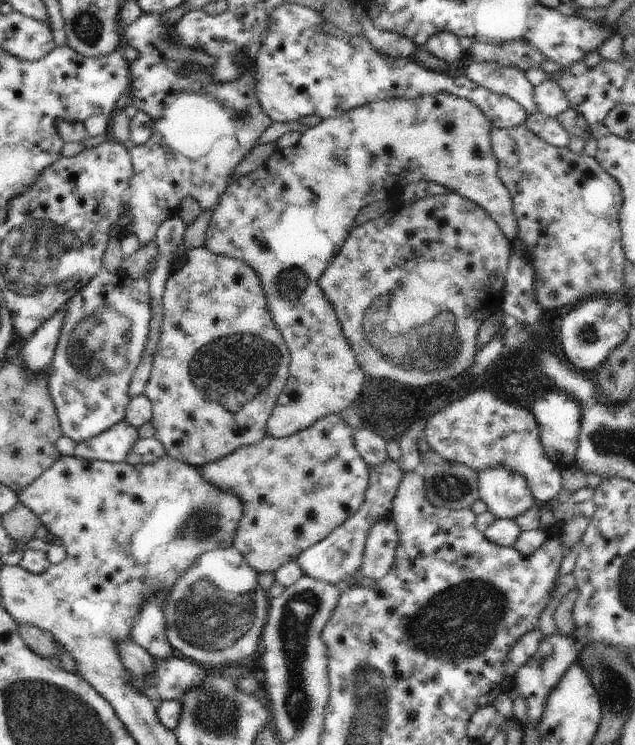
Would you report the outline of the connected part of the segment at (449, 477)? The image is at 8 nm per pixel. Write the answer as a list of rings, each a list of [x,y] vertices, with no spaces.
[[[438,453],[421,454],[421,471],[424,475],[426,496],[437,507],[470,509],[479,498],[479,472],[462,463],[444,460]]]

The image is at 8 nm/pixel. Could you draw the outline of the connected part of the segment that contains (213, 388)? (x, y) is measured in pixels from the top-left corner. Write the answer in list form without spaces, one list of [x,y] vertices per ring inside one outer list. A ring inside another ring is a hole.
[[[204,247],[190,249],[186,252],[182,268],[172,272],[170,278],[166,281],[161,303],[163,310],[161,333],[153,352],[149,381],[143,393],[153,404],[152,424],[155,428],[154,437],[164,445],[166,455],[195,467],[203,467],[208,463],[226,458],[240,447],[259,443],[267,435],[267,420],[270,418],[276,401],[287,383],[291,363],[289,348],[267,309],[266,295],[261,285],[261,277],[254,272],[254,269],[249,264],[240,259],[214,254]]]

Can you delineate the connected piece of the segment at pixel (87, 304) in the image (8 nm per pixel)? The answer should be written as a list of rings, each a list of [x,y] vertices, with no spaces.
[[[100,267],[100,270],[96,273],[94,278],[90,279],[90,282],[86,283],[68,302],[66,302],[65,317],[62,323],[61,333],[55,348],[53,361],[51,362],[51,370],[48,375],[49,393],[52,397],[54,406],[57,410],[58,420],[63,432],[63,436],[68,436],[74,440],[74,442],[84,442],[91,438],[97,437],[98,434],[108,430],[111,426],[114,426],[117,422],[120,422],[125,418],[125,410],[129,400],[129,386],[134,371],[140,364],[143,352],[147,348],[147,342],[149,339],[149,330],[151,329],[150,323],[153,314],[151,310],[151,298],[148,290],[149,284],[146,278],[140,276],[140,278],[133,279],[129,277],[129,274],[122,273],[120,271],[116,273],[110,273],[105,268]]]

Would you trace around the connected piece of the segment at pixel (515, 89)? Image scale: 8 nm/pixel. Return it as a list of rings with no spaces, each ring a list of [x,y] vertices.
[[[482,62],[471,64],[466,77],[490,92],[515,100],[529,115],[539,112],[533,95],[535,86],[526,79],[525,71],[498,62]]]

